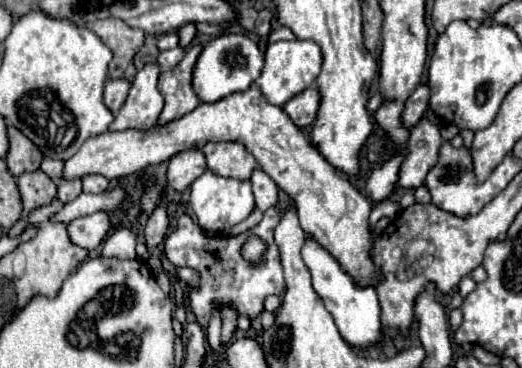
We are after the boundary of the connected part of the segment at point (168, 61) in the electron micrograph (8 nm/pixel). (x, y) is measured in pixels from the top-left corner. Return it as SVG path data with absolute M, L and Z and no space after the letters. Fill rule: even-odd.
M177 46L176 49L162 51L158 57L158 62L162 69L171 69L181 61L184 54L185 49Z

